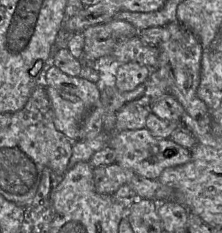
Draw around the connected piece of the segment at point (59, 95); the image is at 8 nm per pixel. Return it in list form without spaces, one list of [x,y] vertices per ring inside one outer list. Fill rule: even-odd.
[[[54,65],[46,72],[45,89],[53,109],[55,128],[71,141],[78,141],[84,116],[99,102],[100,91],[97,85],[80,76],[69,76]]]

